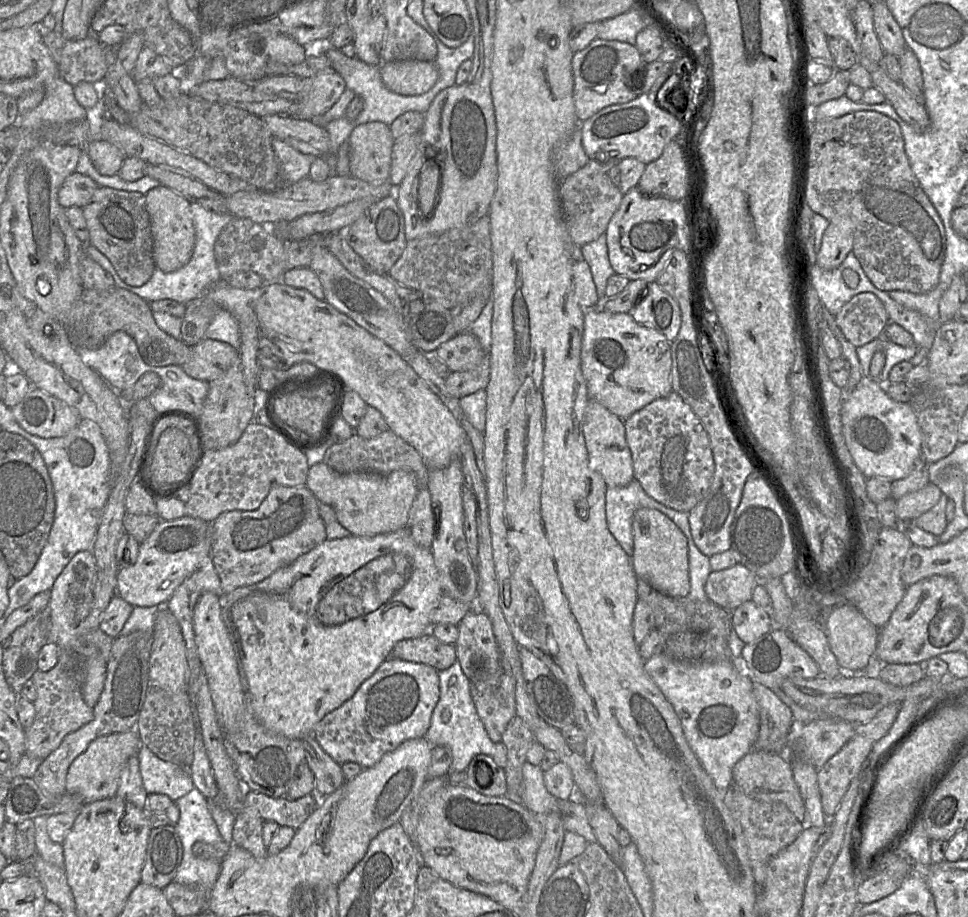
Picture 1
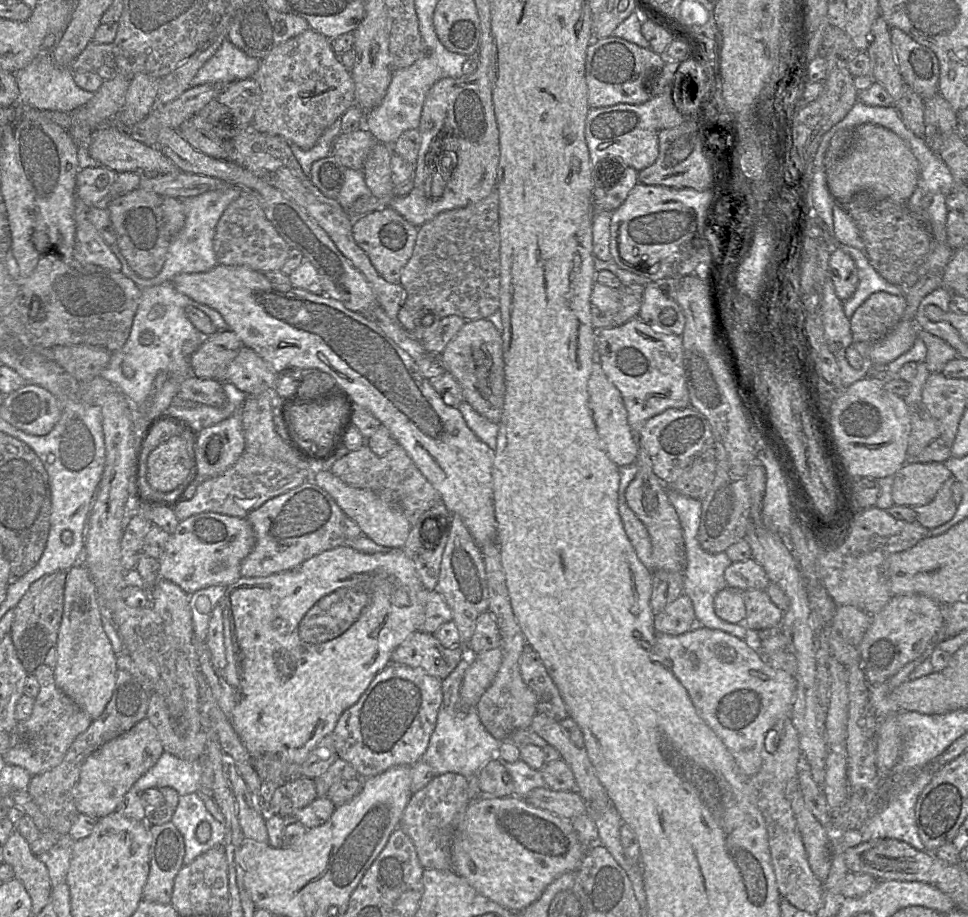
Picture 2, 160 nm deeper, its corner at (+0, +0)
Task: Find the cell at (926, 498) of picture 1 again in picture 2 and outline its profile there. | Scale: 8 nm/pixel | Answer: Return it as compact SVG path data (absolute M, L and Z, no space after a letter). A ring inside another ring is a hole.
M905 463L894 475L894 505L913 508L928 504L952 476L944 463Z

